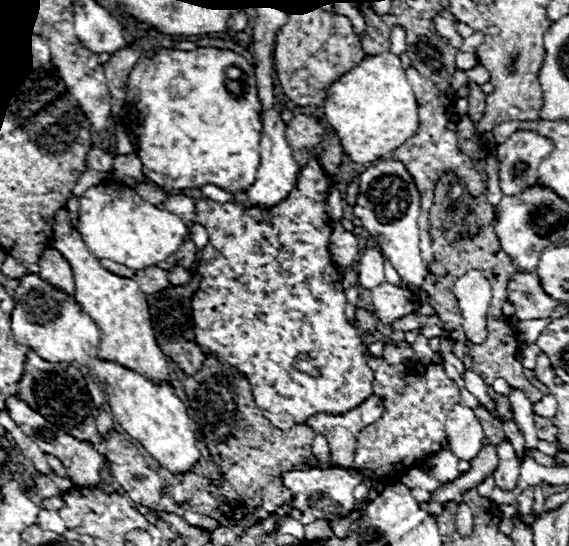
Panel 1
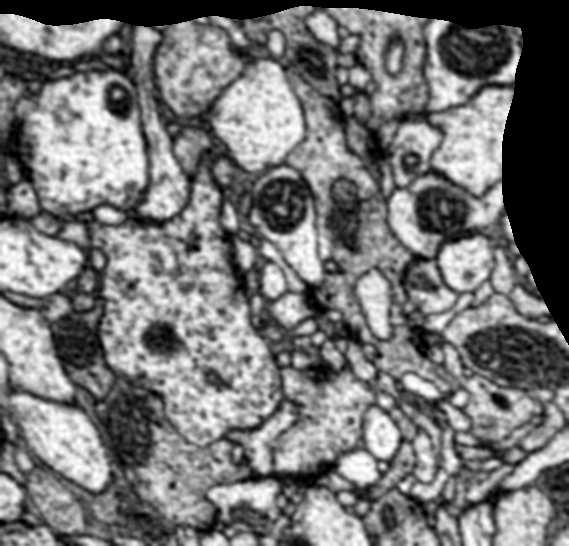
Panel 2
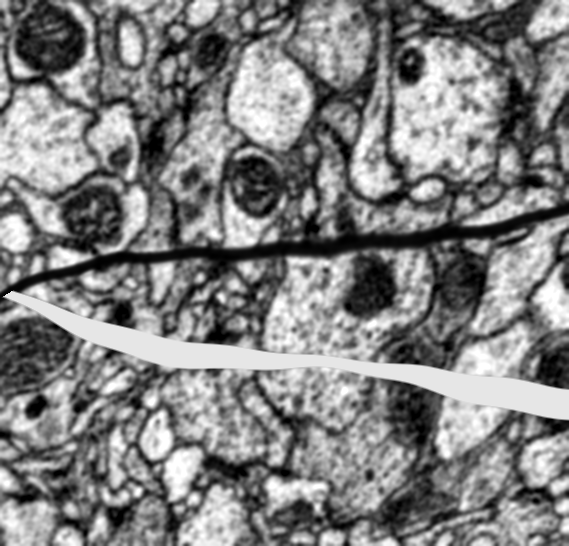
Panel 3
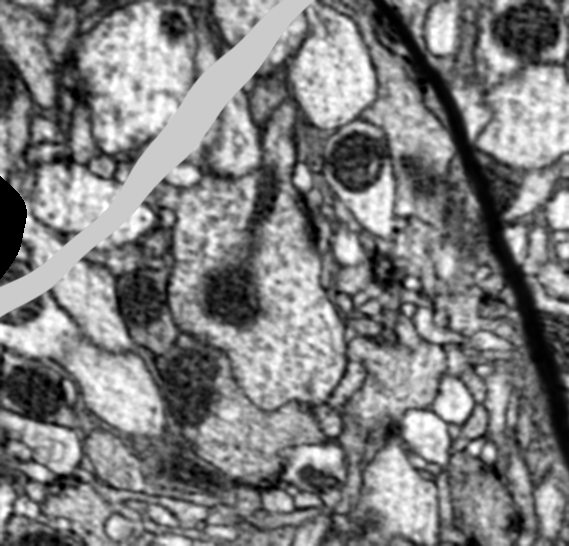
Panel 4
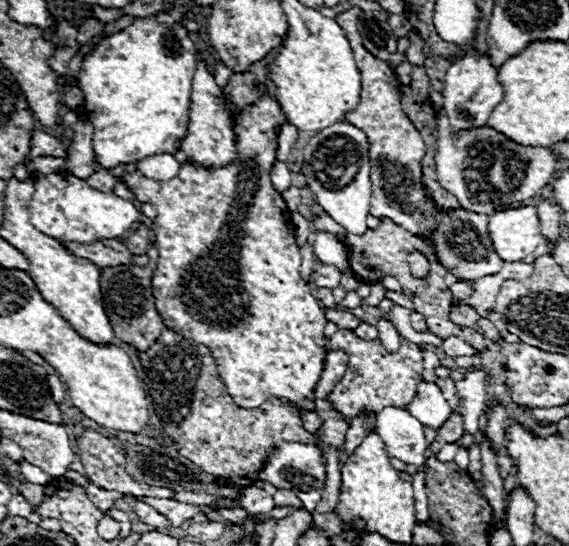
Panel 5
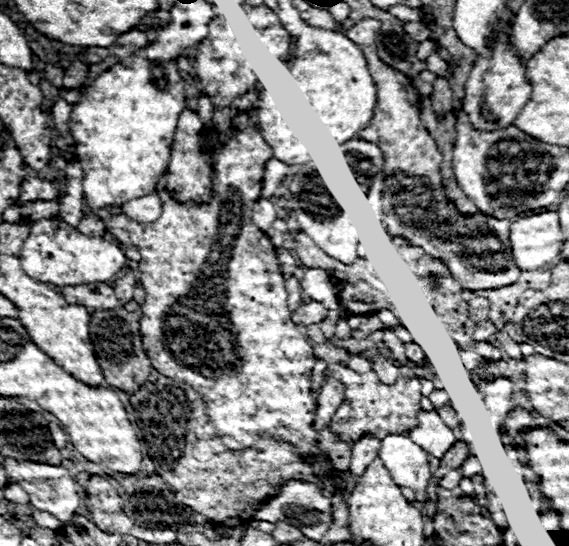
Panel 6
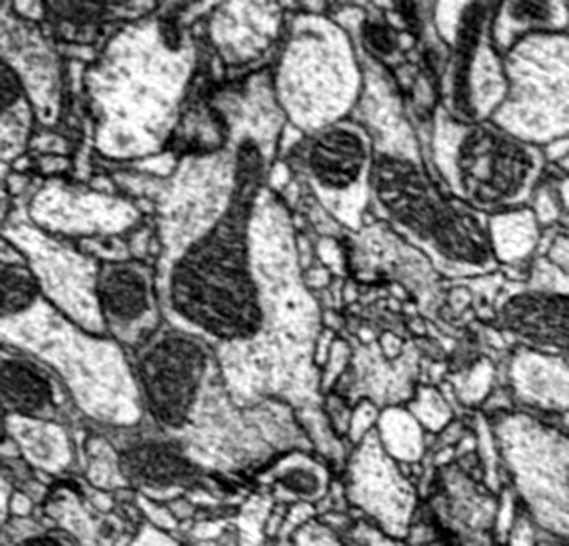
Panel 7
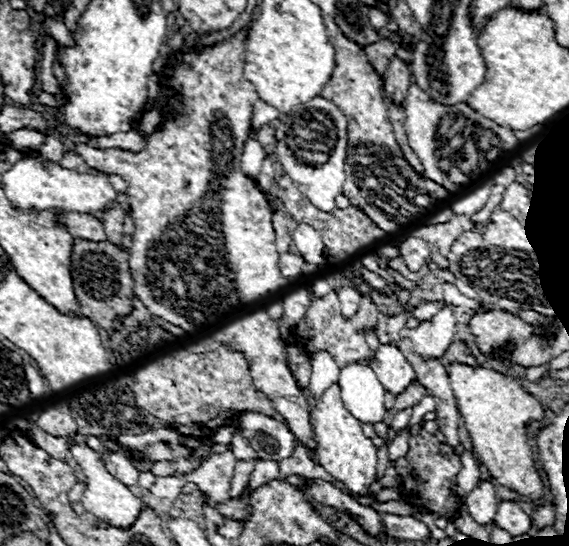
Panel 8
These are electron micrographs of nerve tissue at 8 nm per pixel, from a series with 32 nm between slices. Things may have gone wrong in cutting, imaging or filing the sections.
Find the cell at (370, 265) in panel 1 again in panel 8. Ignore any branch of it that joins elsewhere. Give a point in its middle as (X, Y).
(308, 242)

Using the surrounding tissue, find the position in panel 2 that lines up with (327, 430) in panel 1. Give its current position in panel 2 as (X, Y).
(243, 442)

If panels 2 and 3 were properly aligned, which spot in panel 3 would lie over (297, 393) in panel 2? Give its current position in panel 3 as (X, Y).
(240, 378)

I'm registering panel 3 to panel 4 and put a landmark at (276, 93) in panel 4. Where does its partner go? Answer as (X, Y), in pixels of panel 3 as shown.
(330, 111)

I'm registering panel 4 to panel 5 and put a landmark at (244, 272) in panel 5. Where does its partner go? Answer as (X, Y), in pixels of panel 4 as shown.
(262, 276)

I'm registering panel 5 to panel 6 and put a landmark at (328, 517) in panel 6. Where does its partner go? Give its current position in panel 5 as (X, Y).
(323, 485)

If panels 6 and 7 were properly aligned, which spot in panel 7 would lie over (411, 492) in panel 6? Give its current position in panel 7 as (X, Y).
(405, 465)

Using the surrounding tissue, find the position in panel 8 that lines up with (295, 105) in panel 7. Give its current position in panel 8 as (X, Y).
(266, 81)

